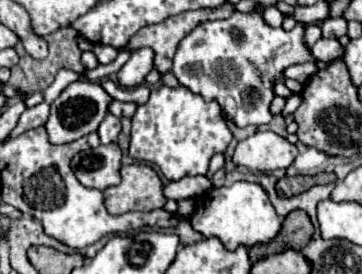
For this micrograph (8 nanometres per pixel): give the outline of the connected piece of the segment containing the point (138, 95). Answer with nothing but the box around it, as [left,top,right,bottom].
[100,78,150,104]

